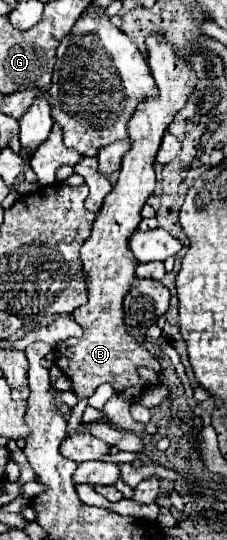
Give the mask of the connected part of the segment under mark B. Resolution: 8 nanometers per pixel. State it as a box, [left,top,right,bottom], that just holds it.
[54,31,198,403]

